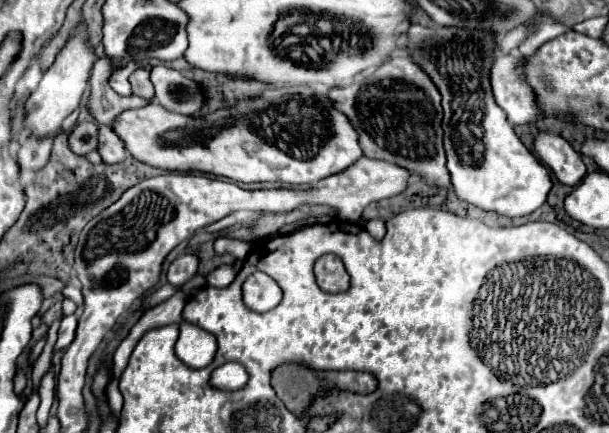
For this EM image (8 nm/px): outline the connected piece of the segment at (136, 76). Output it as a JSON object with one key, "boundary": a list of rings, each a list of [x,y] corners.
{"boundary":[[[138,67],[130,75],[130,85],[132,85],[132,95],[138,95],[142,99],[154,101],[154,85],[150,81],[150,73],[144,67]]]}

